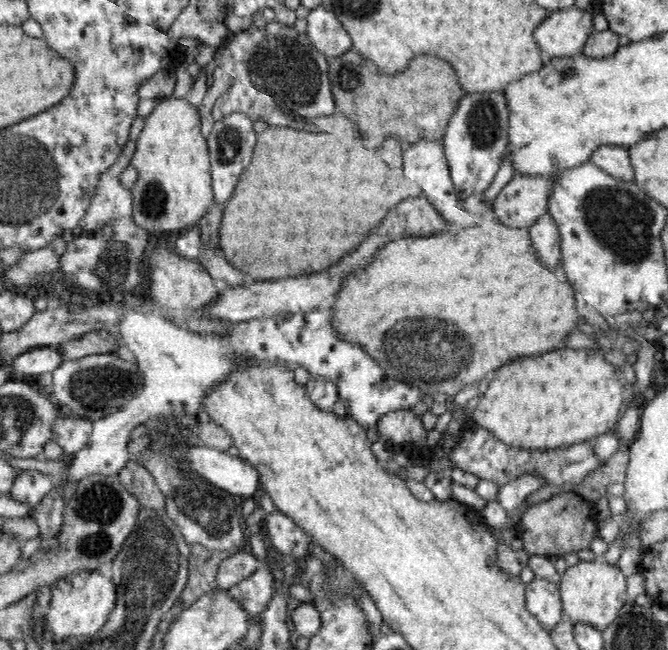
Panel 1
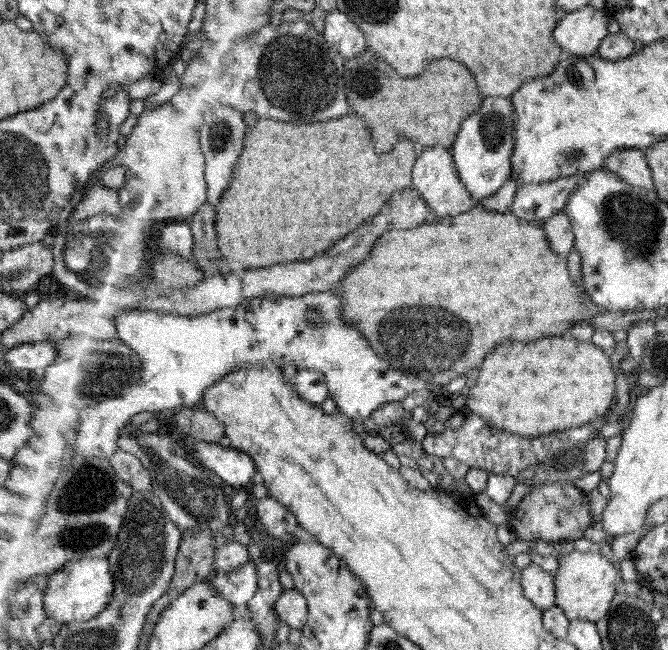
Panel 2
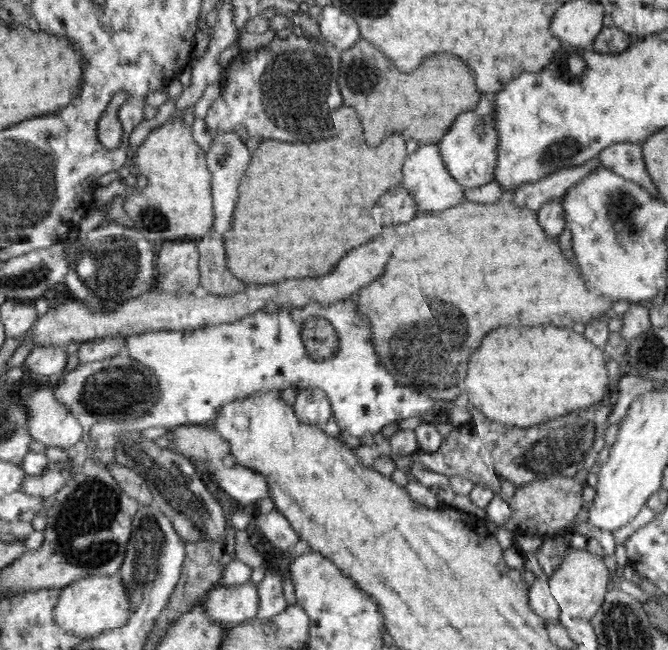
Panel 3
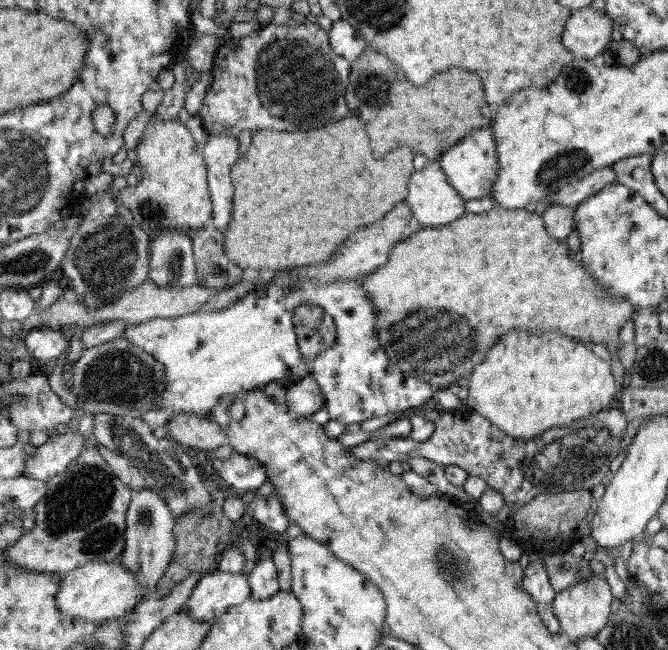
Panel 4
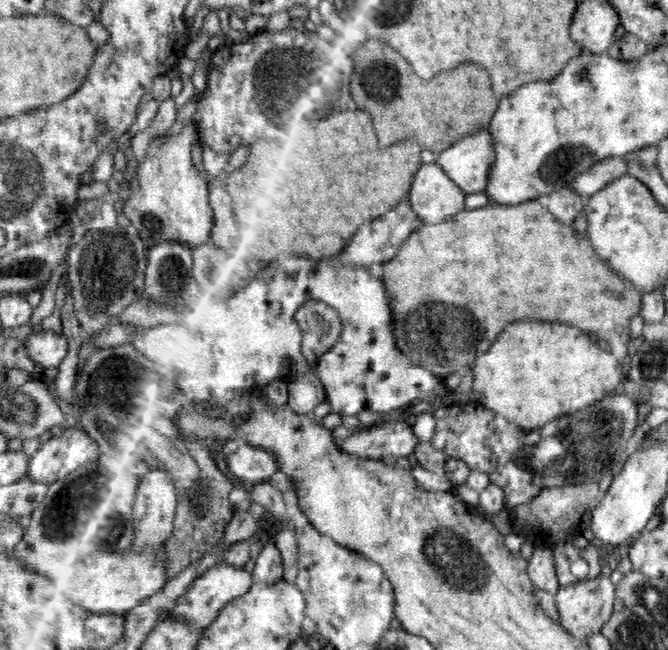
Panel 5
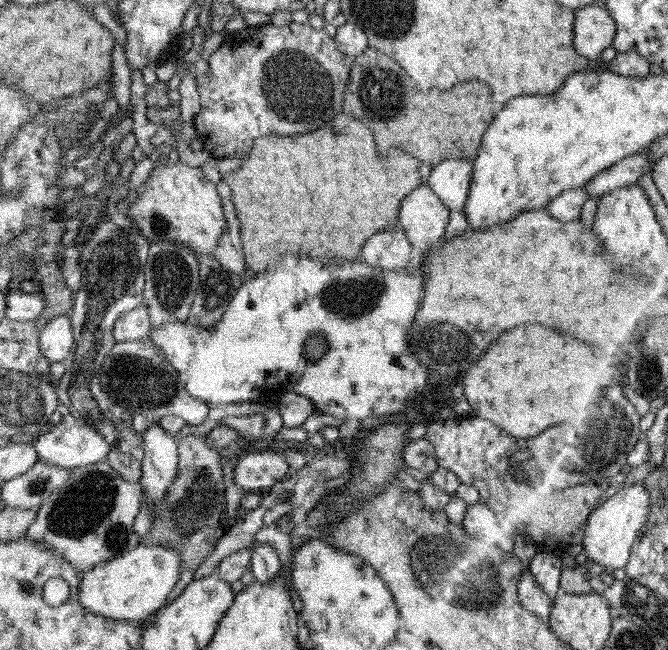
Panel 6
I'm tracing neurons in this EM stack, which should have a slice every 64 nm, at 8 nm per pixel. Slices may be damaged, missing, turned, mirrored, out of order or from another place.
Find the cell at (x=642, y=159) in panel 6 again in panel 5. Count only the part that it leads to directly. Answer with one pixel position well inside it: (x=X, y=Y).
(x=596, y=179)

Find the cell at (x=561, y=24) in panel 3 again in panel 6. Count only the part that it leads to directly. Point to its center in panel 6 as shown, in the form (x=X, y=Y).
(x=596, y=28)

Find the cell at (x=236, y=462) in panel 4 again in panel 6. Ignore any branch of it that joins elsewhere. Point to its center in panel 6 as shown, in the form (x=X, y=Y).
(x=258, y=471)

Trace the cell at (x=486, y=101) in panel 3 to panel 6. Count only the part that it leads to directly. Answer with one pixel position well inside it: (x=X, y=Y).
(x=451, y=180)

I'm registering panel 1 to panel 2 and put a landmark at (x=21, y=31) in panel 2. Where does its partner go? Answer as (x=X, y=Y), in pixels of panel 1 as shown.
(x=33, y=33)

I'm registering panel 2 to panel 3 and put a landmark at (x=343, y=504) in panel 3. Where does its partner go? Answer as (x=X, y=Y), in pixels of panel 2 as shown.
(x=339, y=487)

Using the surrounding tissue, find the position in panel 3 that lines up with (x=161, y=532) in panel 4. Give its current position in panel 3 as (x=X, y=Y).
(x=167, y=544)

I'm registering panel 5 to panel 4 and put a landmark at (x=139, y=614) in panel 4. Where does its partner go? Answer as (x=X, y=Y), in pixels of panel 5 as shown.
(x=143, y=606)

